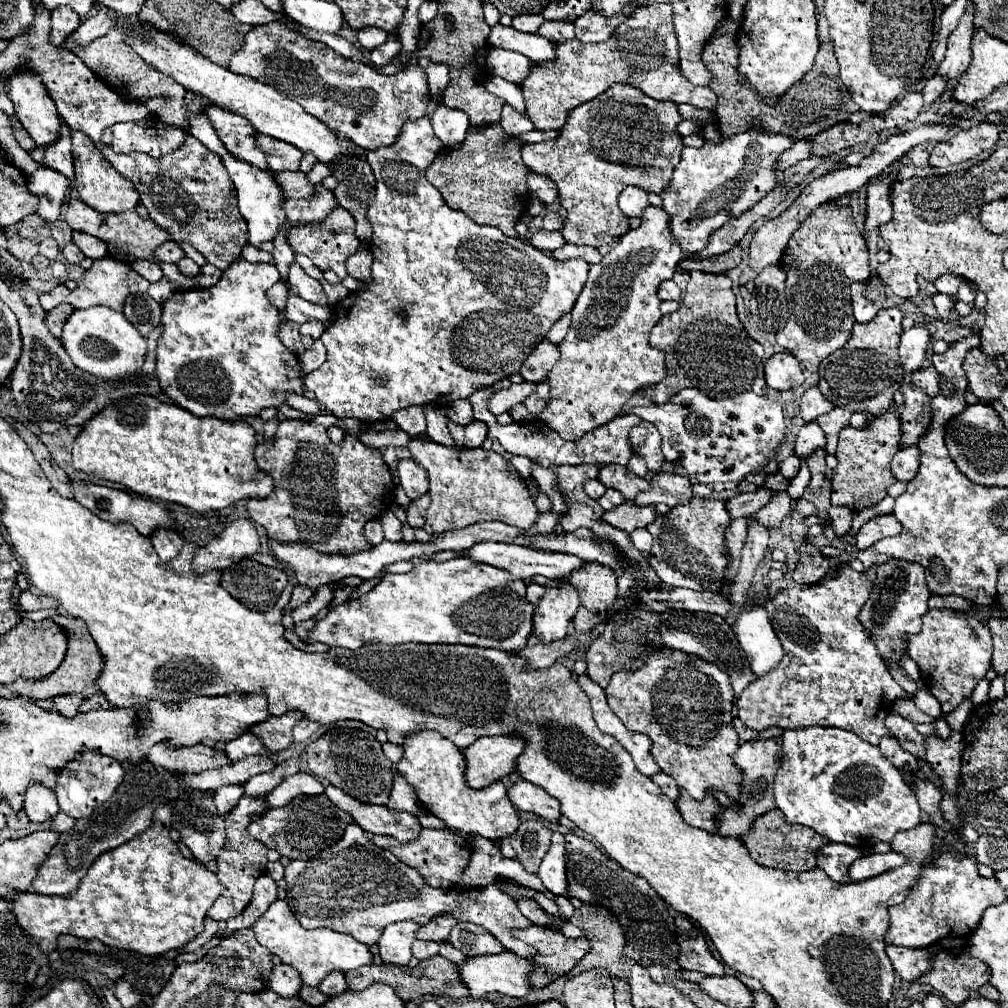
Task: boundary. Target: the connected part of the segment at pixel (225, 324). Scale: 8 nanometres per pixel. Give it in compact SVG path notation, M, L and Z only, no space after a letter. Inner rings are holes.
M240 260L224 270L220 284L204 290L178 290L162 306L162 336L156 348L156 374L162 390L180 408L194 416L216 416L222 420L236 420L244 416L258 416L264 408L278 408L286 402L286 394L304 394L302 368L282 340L278 338L280 318L278 310L268 302L266 290L280 280L276 266L250 264ZM208 302L214 302L212 326L208 326Z

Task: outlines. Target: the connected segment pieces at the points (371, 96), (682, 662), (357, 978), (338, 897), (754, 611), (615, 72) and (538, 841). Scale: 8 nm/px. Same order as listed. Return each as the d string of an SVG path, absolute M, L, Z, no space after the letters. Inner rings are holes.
M280 22L262 24L262 26L256 26L254 30L250 30L250 34L246 34L246 42L244 42L242 50L238 50L232 56L230 70L236 74L248 74L250 78L256 78L260 82L268 82L268 86L280 90L280 94L284 94L286 98L296 100L308 114L326 122L332 130L344 134L362 150L376 150L382 146L390 146L396 140L402 124L410 118L416 120L416 118L424 116L426 106L430 102L426 74L418 64L406 66L402 72L398 72L394 76L386 76L366 64L352 62L352 60L336 54L326 44L306 40L302 34L298 34L292 28L292 24L280 24Z
M662 646L656 654L652 654L652 658L646 658L644 666L612 674L606 696L610 710L616 712L616 716L628 730L642 732L652 740L654 762L660 766L662 772L670 774L678 782L678 786L692 798L700 800L712 788L724 792L730 798L738 798L742 774L732 764L732 754L740 746L740 740L732 724L734 690L730 684L730 676L724 670L720 670L716 664L704 662L704 658L696 658L694 654L684 654L682 650Z
M434 956L434 958L428 958L428 960L422 960L416 968L400 968L400 966L376 966L376 964L368 964L368 966L360 966L356 970L350 970L346 972L346 982L350 988L354 988L356 992L368 988L370 984L374 982L382 982L382 984L388 984L394 988L394 992L404 1000L414 1000L414 998L420 998L420 996L426 996L426 994L432 994L432 996L444 996L444 998L450 998L450 1000L458 1000L458 998L466 998L468 996L468 990L464 986L464 982L460 982L460 972L458 968L454 970L454 964L448 962L446 958L440 958L440 956Z
M350 824L342 836L342 840L336 842L336 846L332 846L324 854L318 854L316 858L310 858L304 862L302 860L288 862L288 866L284 868L284 880L286 880L286 892L288 892L286 900L288 900L294 916L308 930L326 926L336 932L352 934L358 942L372 946L372 944L378 944L380 934L384 932L384 928L388 924L394 924L400 920L414 920L418 924L428 924L432 918L436 918L440 914L450 914L458 922L474 922L474 924L484 926L488 932L494 934L496 940L500 940L506 946L506 950L510 950L512 954L518 954L520 958L536 956L536 950L532 946L528 946L522 940L512 936L514 928L528 928L528 926L534 926L534 922L528 920L526 916L522 916L522 912L518 910L518 906L510 894L502 892L496 884L490 884L484 888L466 888L466 890L432 888L424 882L424 876L418 870L404 866L404 862L400 862L400 860L392 860L392 852L376 848L376 844L370 842L368 834L358 824Z
M762 606L748 608L740 614L736 622L736 636L748 658L750 670L756 676L772 672L784 656L782 644Z
M670 4L640 6L628 16L606 42L582 44L568 40L556 44L556 60L534 64L522 84L526 114L538 130L560 130L570 110L606 92L616 82L628 82L654 100L692 104L696 108L716 108L716 94L706 86L694 86L680 74L678 40L672 24Z
M526 820L518 826L516 834L500 840L500 850L506 858L516 858L522 866L536 874L544 854L550 848L552 830L538 820Z

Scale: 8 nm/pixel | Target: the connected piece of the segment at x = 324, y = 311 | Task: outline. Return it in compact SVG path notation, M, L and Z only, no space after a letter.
M290 294L288 304L286 304L286 318L292 322L308 322L308 320L318 320L328 326L332 322L332 308L330 306L320 306L312 304L300 296Z

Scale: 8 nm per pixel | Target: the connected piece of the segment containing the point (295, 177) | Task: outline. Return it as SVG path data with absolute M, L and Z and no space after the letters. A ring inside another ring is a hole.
M278 172L274 176L276 176L280 188L284 190L284 194L288 198L308 198L308 196L312 196L314 184L308 182L304 172Z

